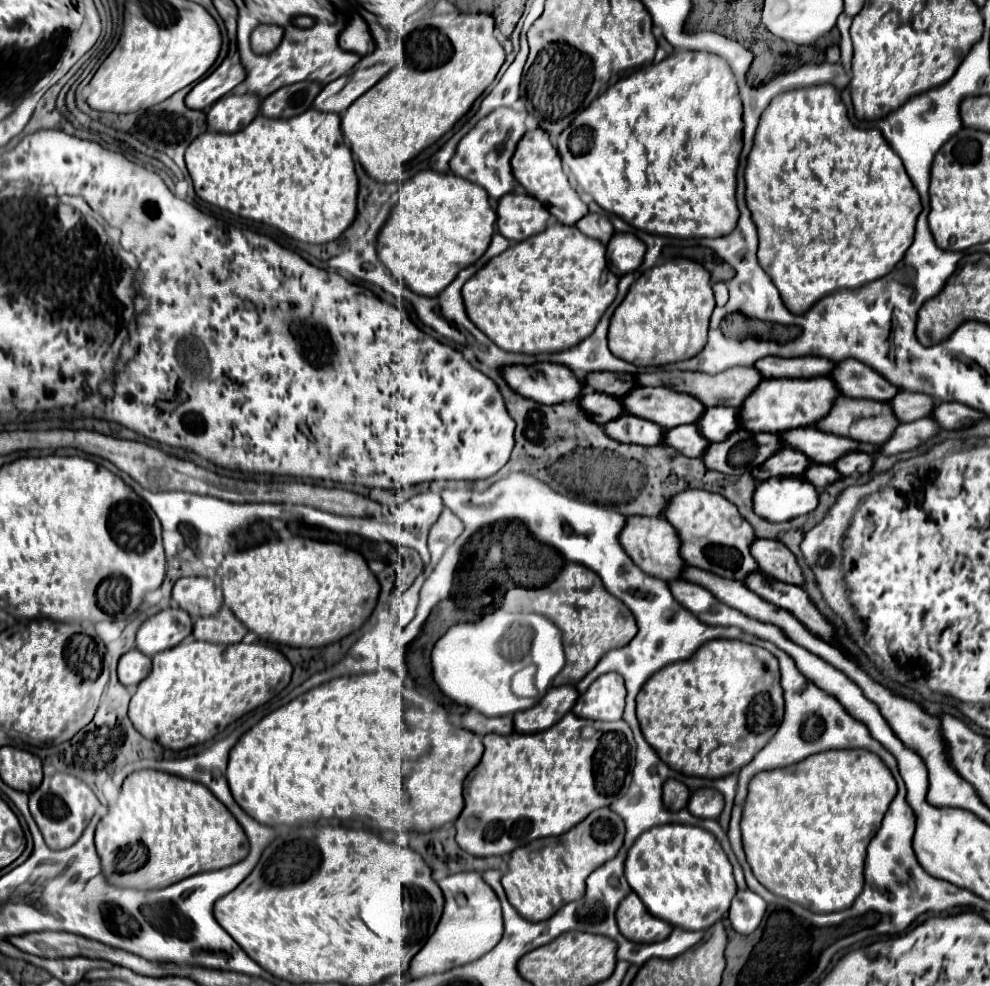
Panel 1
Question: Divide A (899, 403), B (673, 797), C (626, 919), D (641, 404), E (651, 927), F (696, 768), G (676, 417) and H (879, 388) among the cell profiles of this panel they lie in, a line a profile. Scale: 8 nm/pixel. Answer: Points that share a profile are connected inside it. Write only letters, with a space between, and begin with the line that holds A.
A
B
C E
D G
F
H

